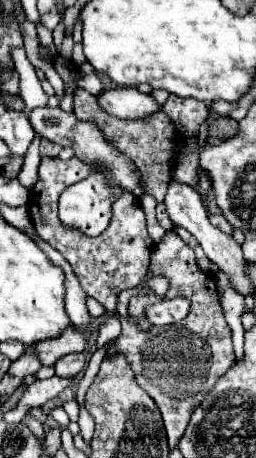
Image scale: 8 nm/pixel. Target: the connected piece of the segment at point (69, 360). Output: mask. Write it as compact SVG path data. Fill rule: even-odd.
M67 354L61 360L55 362L57 376L77 376L85 368L85 356L83 354Z

